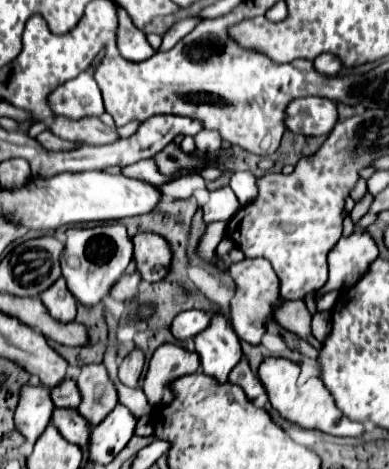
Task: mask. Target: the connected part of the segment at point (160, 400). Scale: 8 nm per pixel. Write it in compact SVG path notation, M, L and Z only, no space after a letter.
M161 345L149 361L149 371L143 383L143 391L149 403L153 407L169 405L173 401L169 383L181 375L195 373L197 369L199 369L197 353L191 353L179 345Z

